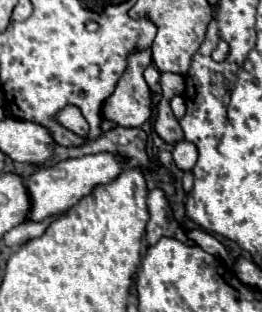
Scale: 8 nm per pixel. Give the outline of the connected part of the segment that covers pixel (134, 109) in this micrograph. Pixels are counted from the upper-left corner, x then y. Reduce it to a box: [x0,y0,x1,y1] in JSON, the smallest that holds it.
[104,49,151,127]

